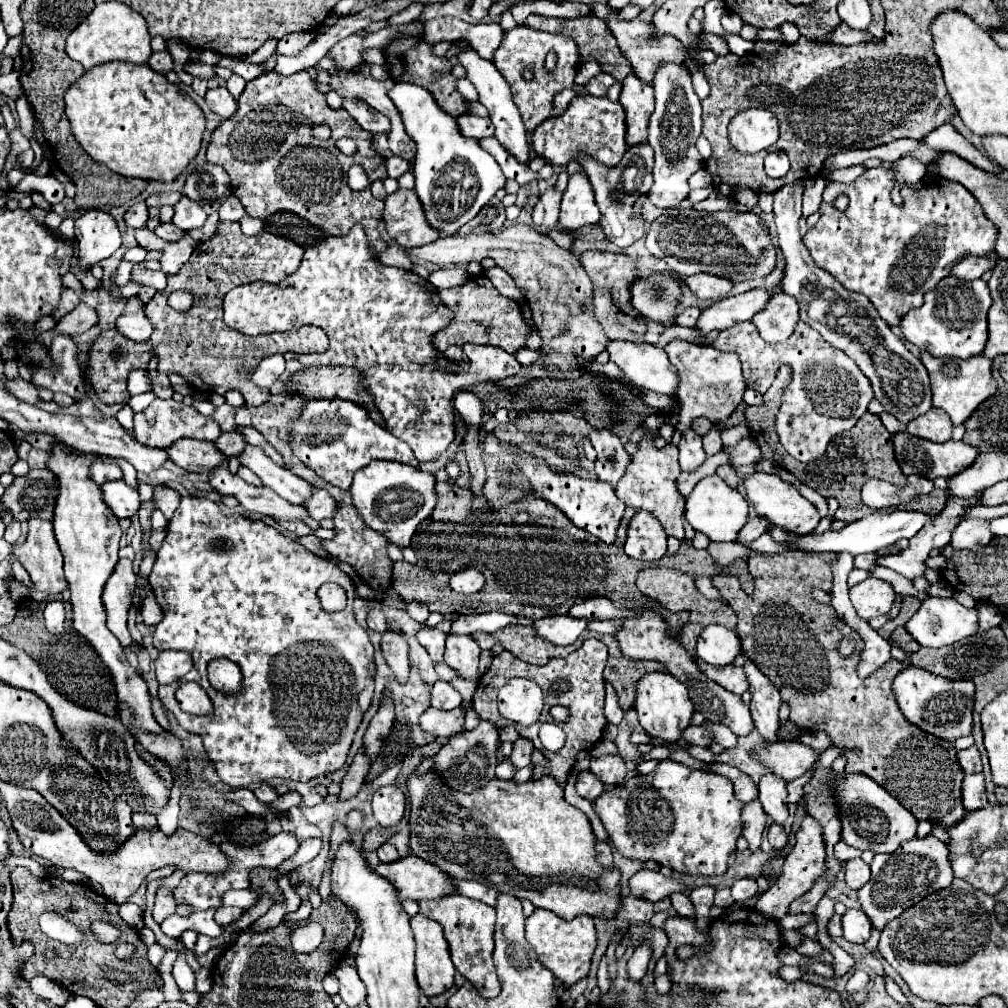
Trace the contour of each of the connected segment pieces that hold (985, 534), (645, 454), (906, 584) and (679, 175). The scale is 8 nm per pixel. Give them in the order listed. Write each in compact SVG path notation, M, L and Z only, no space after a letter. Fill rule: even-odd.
M965 519L957 527L957 533L953 533L951 545L955 549L979 549L981 545L987 545L991 541L993 533L989 527L989 521L985 519Z
M645 431L645 437L637 443L637 453L631 455L631 463L625 469L625 475L621 477L615 493L619 499L625 501L627 507L633 507L635 511L645 509L653 513L659 523L663 525L665 533L671 537L677 537L683 541L685 529L683 529L683 511L685 511L685 497L677 489L677 477L681 473L679 461L677 461L677 447L669 445L663 449L657 449L653 445L655 435Z
M875 567L871 573L873 573L875 577L879 575L881 579L889 581L889 583L893 585L895 593L899 593L899 595L913 595L913 597L915 597L915 593L919 593L919 591L913 587L913 583L911 583L909 579L901 577L897 571L891 571L891 569L885 569L885 567Z
M661 65L657 71L655 87L655 111L649 117L649 139L655 153L655 165L653 165L653 187L649 191L649 199L653 205L661 209L679 207L691 193L689 177L697 173L703 167L703 159L695 147L697 137L701 135L701 103L699 97L691 85L691 75L683 65Z

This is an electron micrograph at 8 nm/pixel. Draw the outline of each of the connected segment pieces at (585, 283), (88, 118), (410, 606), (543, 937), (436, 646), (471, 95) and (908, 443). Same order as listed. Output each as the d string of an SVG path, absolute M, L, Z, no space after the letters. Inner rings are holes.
M511 225L511 227L507 227L507 229L503 229L501 233L495 233L495 235L489 235L489 233L477 233L475 235L475 233L471 233L471 235L459 235L459 237L439 237L437 241L433 241L425 247L409 249L409 253L419 257L419 259L437 263L437 265L467 265L471 261L481 261L485 257L491 257L501 269L505 269L515 279L515 283L523 291L523 295L527 299L527 305L533 311L535 329L543 337L541 351L547 353L545 361L549 363L551 371L557 371L557 369L567 371L567 369L581 367L585 361L595 359L605 349L605 345L609 341L605 337L605 331L601 329L601 325L593 317L593 305L591 305L593 285L589 283L589 277L585 277L585 271L581 269L577 257L573 253L557 247L549 237L535 231L533 227ZM581 305L587 305L587 311L581 311Z
M113 61L97 65L95 69L87 69L81 75L81 81L75 81L65 91L65 115L71 123L73 137L85 149L85 153L97 161L107 165L111 171L123 177L139 177L139 179L155 179L163 183L171 183L199 153L201 137L205 131L205 115L197 107L197 103L183 95L181 89L169 83L161 73L153 73L147 65L133 65L127 61Z
M411 601L411 603L407 603L407 607L405 607L405 611L409 613L409 617L411 619L415 619L417 623L425 623L427 621L427 617L429 617L429 611L427 611L427 605L425 603L417 603L417 601Z
M535 909L533 915L525 919L525 939L535 949L539 963L549 969L559 981L563 981L563 985L575 985L589 975L591 959L597 947L597 931L591 917L581 915L573 921L565 921L551 911Z
M421 627L417 631L417 639L419 643L427 649L427 653L431 655L433 661L441 661L443 659L443 651L445 651L445 639L447 635L439 629L433 627Z
M459 79L459 81L457 81L457 89L463 93L463 97L465 97L467 101L479 101L479 95L477 95L475 87L473 87L467 79Z
M899 433L893 437L895 443L895 457L901 465L901 471L905 475L917 473L927 479L937 479L937 477L953 477L967 469L979 455L979 451L971 445L965 445L963 441L947 441L947 443L931 443L925 439L917 439L909 433Z

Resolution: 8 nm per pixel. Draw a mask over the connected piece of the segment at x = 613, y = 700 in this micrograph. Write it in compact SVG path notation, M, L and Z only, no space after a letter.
M607 683L607 697L605 697L605 717L609 723L613 725L619 725L621 719L623 719L623 711L619 707L619 701L617 701L617 695L615 695L615 689Z

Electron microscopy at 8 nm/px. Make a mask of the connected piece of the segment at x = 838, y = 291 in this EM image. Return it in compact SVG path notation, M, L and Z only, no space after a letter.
M797 181L793 185L783 185L773 193L773 215L779 235L779 247L785 257L781 279L783 293L797 299L801 321L817 329L825 337L825 341L847 353L861 367L861 371L873 385L875 399L885 407L885 411L895 415L901 423L909 423L933 407L927 371L921 359L911 355L899 341L899 337L891 331L891 327L877 315L877 309L865 295L845 289L837 279L831 277L831 273L817 267L817 263L811 259L799 233L803 189L803 181Z

